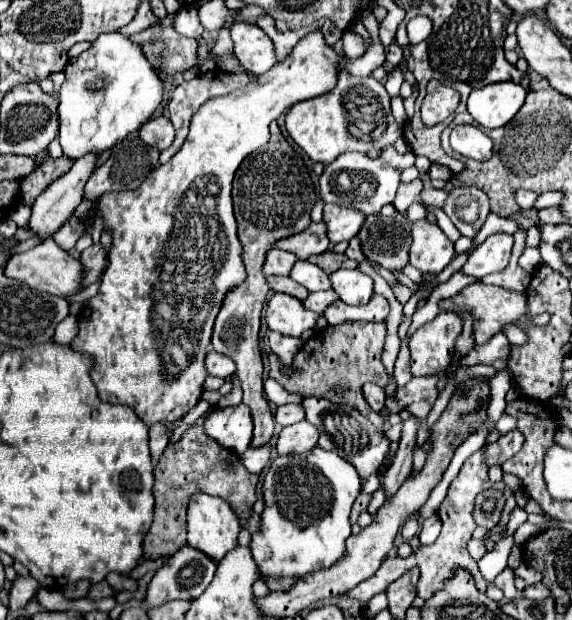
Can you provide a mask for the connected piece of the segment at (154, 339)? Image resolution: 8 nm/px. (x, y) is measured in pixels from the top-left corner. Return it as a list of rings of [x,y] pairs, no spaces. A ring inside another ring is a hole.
[[[315,29],[315,31],[307,33],[295,45],[293,53],[289,53],[289,57],[285,57],[285,61],[275,63],[273,69],[259,75],[255,81],[249,81],[249,85],[245,85],[245,89],[237,89],[237,93],[229,93],[229,95],[213,97],[213,99],[205,101],[205,105],[201,105],[197,109],[197,113],[193,115],[189,135],[187,135],[183,147],[171,157],[171,161],[167,161],[167,163],[159,165],[157,169],[153,169],[153,173],[149,173],[149,177],[141,183],[139,189],[105,193],[105,197],[101,197],[101,201],[97,201],[97,209],[101,211],[101,217],[103,217],[103,229],[111,231],[109,265],[107,265],[107,271],[103,273],[101,291],[87,301],[87,307],[83,307],[83,311],[79,315],[79,335],[75,337],[71,349],[77,351],[77,353],[83,353],[83,355],[93,355],[93,369],[91,369],[89,375],[91,375],[91,381],[95,383],[95,387],[99,389],[101,401],[123,403],[123,405],[131,407],[137,413],[137,417],[147,427],[151,427],[153,423],[173,423],[175,419],[181,419],[201,399],[203,381],[207,377],[205,367],[203,367],[203,357],[205,357],[205,351],[207,351],[207,345],[209,345],[209,339],[211,339],[213,321],[217,317],[217,311],[221,307],[221,301],[223,301],[225,293],[231,287],[245,281],[245,267],[243,267],[243,261],[241,261],[241,243],[237,239],[237,221],[235,221],[235,215],[233,215],[233,201],[231,201],[231,181],[235,177],[235,171],[251,151],[259,149],[261,145],[265,145],[269,141],[269,123],[273,119],[277,119],[283,111],[287,111],[289,107],[293,107],[299,101],[305,101],[305,99],[317,97],[321,93],[325,95],[325,93],[333,91],[333,87],[337,85],[337,77],[343,71],[341,59],[343,59],[343,55],[337,53],[331,45],[327,45],[321,29]]]

